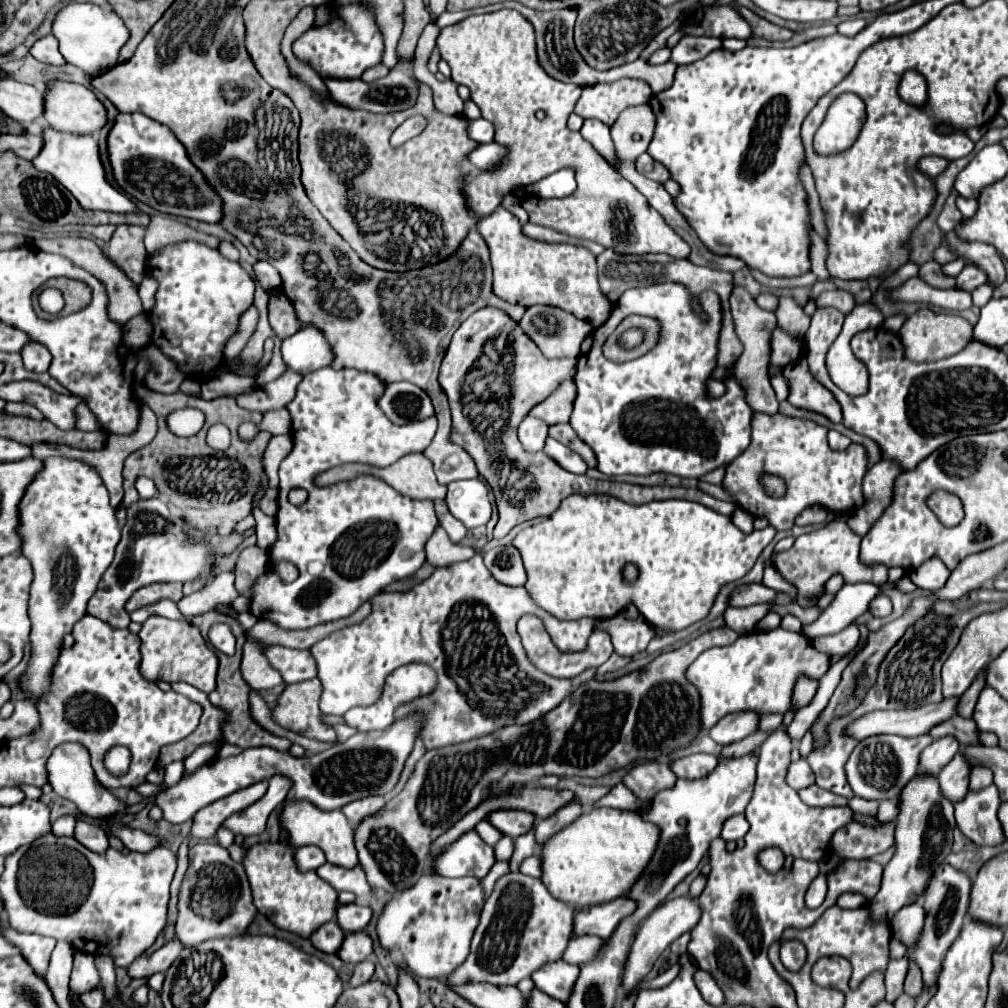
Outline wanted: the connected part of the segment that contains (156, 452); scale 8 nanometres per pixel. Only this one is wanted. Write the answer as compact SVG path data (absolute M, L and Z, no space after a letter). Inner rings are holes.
M216 398L210 402L204 402L204 414L206 422L200 430L200 434L192 436L190 440L180 440L174 432L170 432L166 418L158 416L158 434L152 440L152 444L140 448L132 456L128 456L124 466L124 508L130 508L138 500L138 490L134 488L138 476L148 476L156 482L162 494L170 498L176 506L180 506L186 512L186 520L196 526L198 530L206 530L210 526L222 526L228 524L230 528L246 518L252 512L252 502L258 492L258 488L264 490L264 496L260 498L260 508L264 514L274 516L278 508L278 490L270 488L268 476L264 472L262 456L268 448L268 442L272 438L270 432L260 432L252 442L238 440L236 428L242 422L260 422L262 414L248 412L236 406L234 398ZM208 420L212 424L220 422L226 424L232 432L232 444L226 452L214 450L206 444L206 432L208 432Z

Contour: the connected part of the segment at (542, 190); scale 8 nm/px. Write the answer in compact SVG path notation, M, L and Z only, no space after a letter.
M561 169L540 182L534 182L526 188L530 194L538 194L544 198L564 198L572 194L577 187L575 172L572 169Z

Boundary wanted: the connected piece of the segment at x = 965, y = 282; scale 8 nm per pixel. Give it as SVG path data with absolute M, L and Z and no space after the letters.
M966 266L958 276L956 276L956 286L958 288L964 288L968 292L972 292L974 288L986 284L986 274L978 268L972 268L972 266Z

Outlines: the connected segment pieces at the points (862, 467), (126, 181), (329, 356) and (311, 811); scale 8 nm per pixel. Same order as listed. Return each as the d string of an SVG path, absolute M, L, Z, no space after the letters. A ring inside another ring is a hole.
M756 412L752 416L752 442L744 450L742 456L738 456L732 464L728 464L728 474L724 476L722 488L730 494L732 502L752 514L754 518L768 518L768 522L776 530L790 530L794 526L794 518L812 506L822 506L834 514L852 514L858 508L866 504L866 498L862 494L862 478L868 468L868 454L866 448L860 444L850 444L846 450L836 452L830 450L826 442L826 428L812 422L812 420L802 420L802 418L792 418L784 416L780 412L776 414L764 414ZM758 474L776 474L782 476L788 484L788 494L784 498L768 498L764 492L758 492Z
M120 114L108 136L108 152L114 178L128 196L152 206L158 212L202 222L222 222L224 202L220 194L192 164L186 148L168 130L168 126L144 114Z
M306 324L282 342L282 358L290 370L304 376L318 368L332 366L336 354L332 352L324 332L314 324Z
M286 800L284 810L280 814L280 824L290 832L290 844L294 848L314 844L314 846L322 848L322 852L326 854L326 860L330 864L338 864L344 868L354 868L360 862L356 846L354 846L354 828L348 824L346 816L340 810L324 812L306 800L304 802Z

